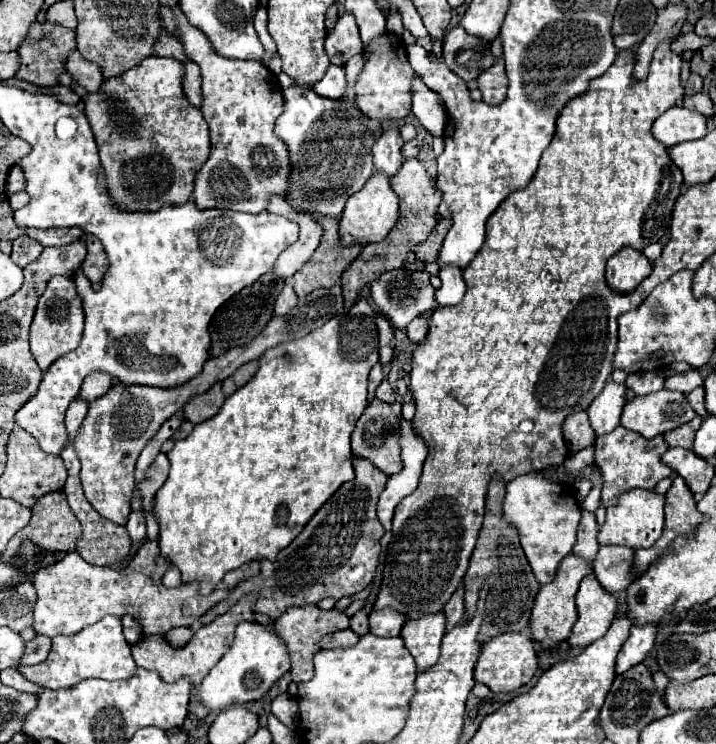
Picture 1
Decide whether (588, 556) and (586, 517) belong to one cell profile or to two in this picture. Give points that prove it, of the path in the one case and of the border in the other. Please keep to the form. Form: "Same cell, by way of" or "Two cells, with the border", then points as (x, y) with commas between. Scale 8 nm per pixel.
Same cell, by way of (588, 537)

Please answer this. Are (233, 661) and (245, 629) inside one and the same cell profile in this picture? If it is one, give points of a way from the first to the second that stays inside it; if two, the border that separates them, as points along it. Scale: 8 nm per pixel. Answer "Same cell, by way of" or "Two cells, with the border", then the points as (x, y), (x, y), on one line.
Same cell, by way of (243, 645)

